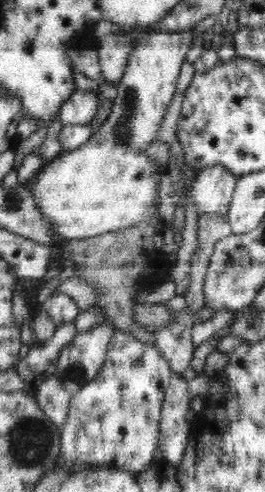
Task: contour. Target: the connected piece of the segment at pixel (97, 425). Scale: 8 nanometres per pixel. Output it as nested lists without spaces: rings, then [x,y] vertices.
[[[116,329],[111,337],[103,366],[97,376],[85,383],[70,399],[70,412],[62,429],[61,458],[63,467],[74,473],[87,467],[113,467],[123,469],[133,476],[145,470],[158,457],[160,438],[160,414],[165,389],[172,376],[169,361],[163,358],[157,347],[141,343],[135,335]]]

